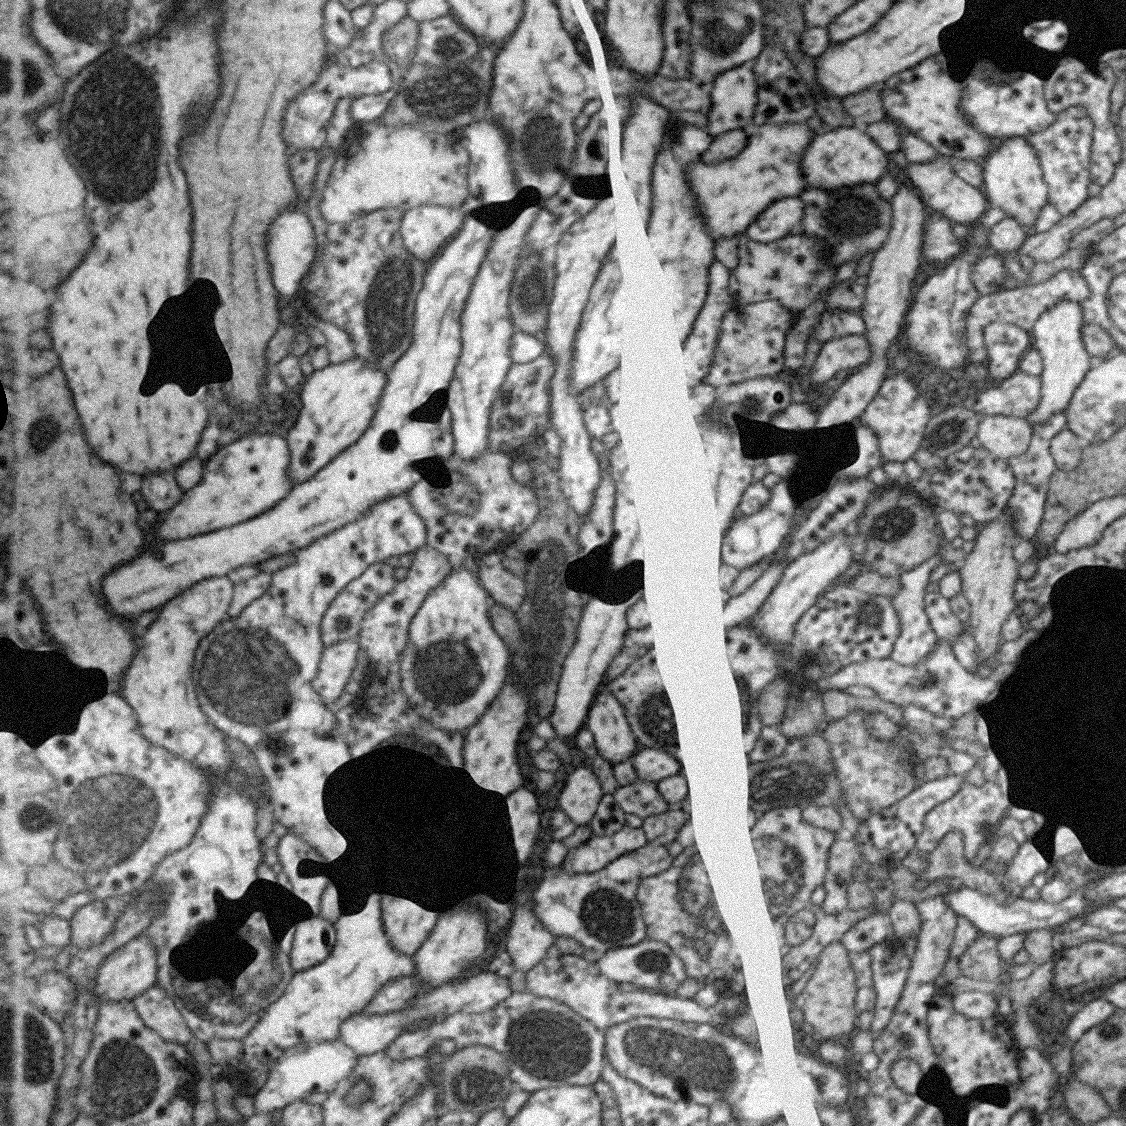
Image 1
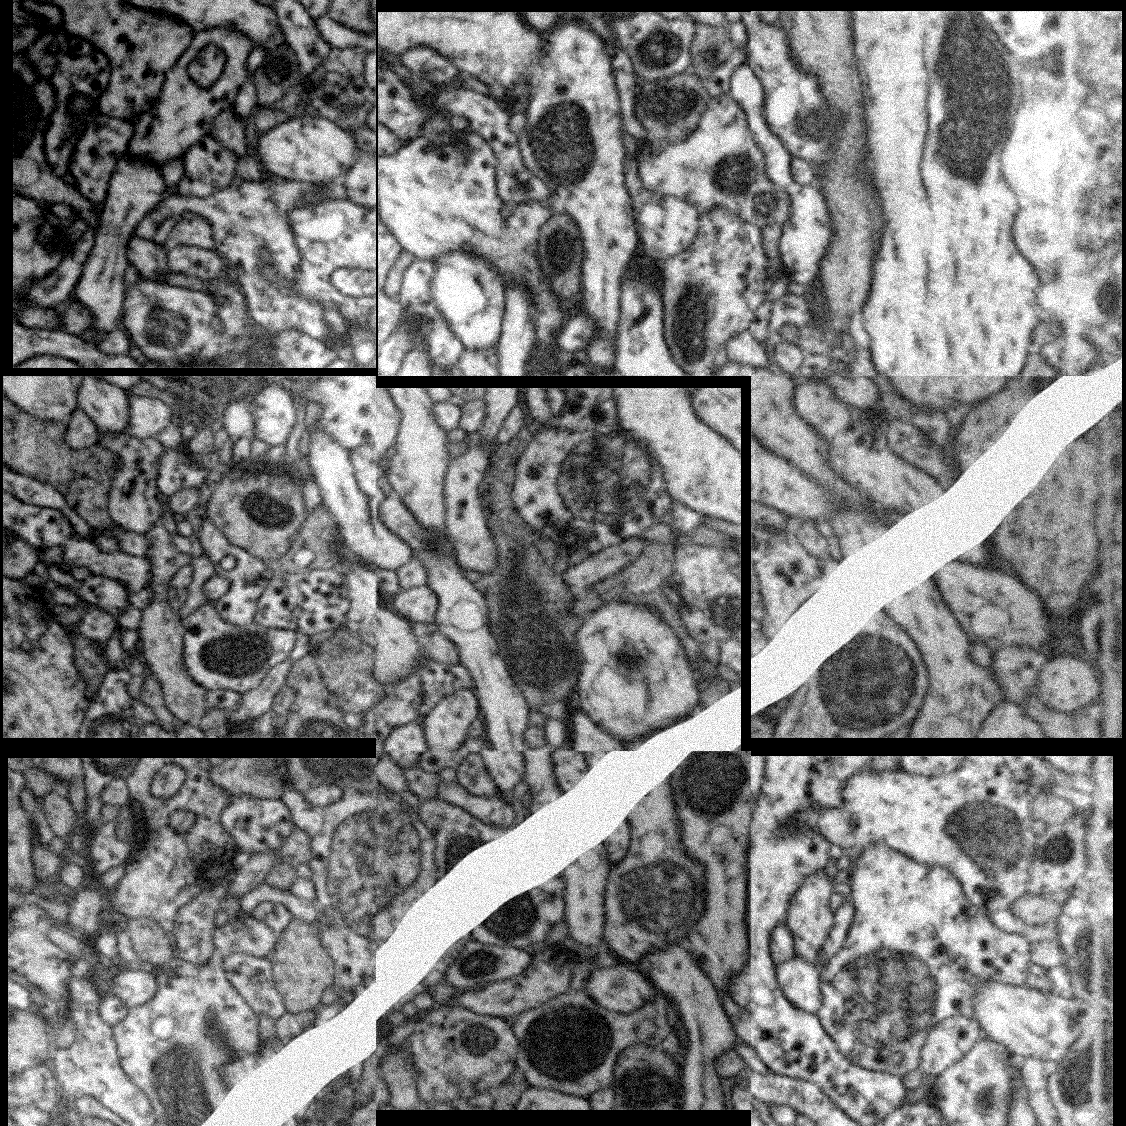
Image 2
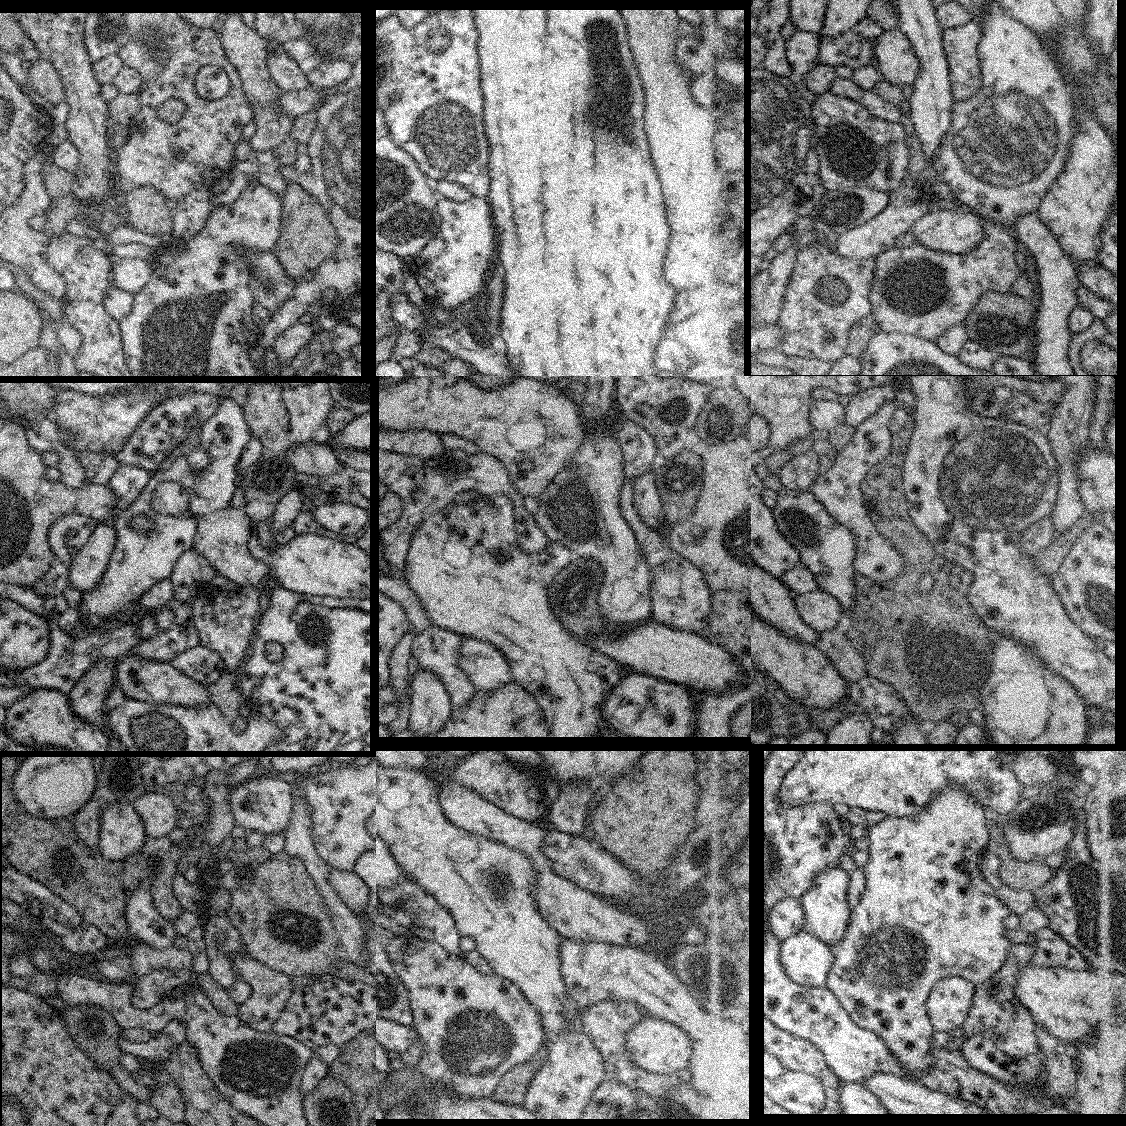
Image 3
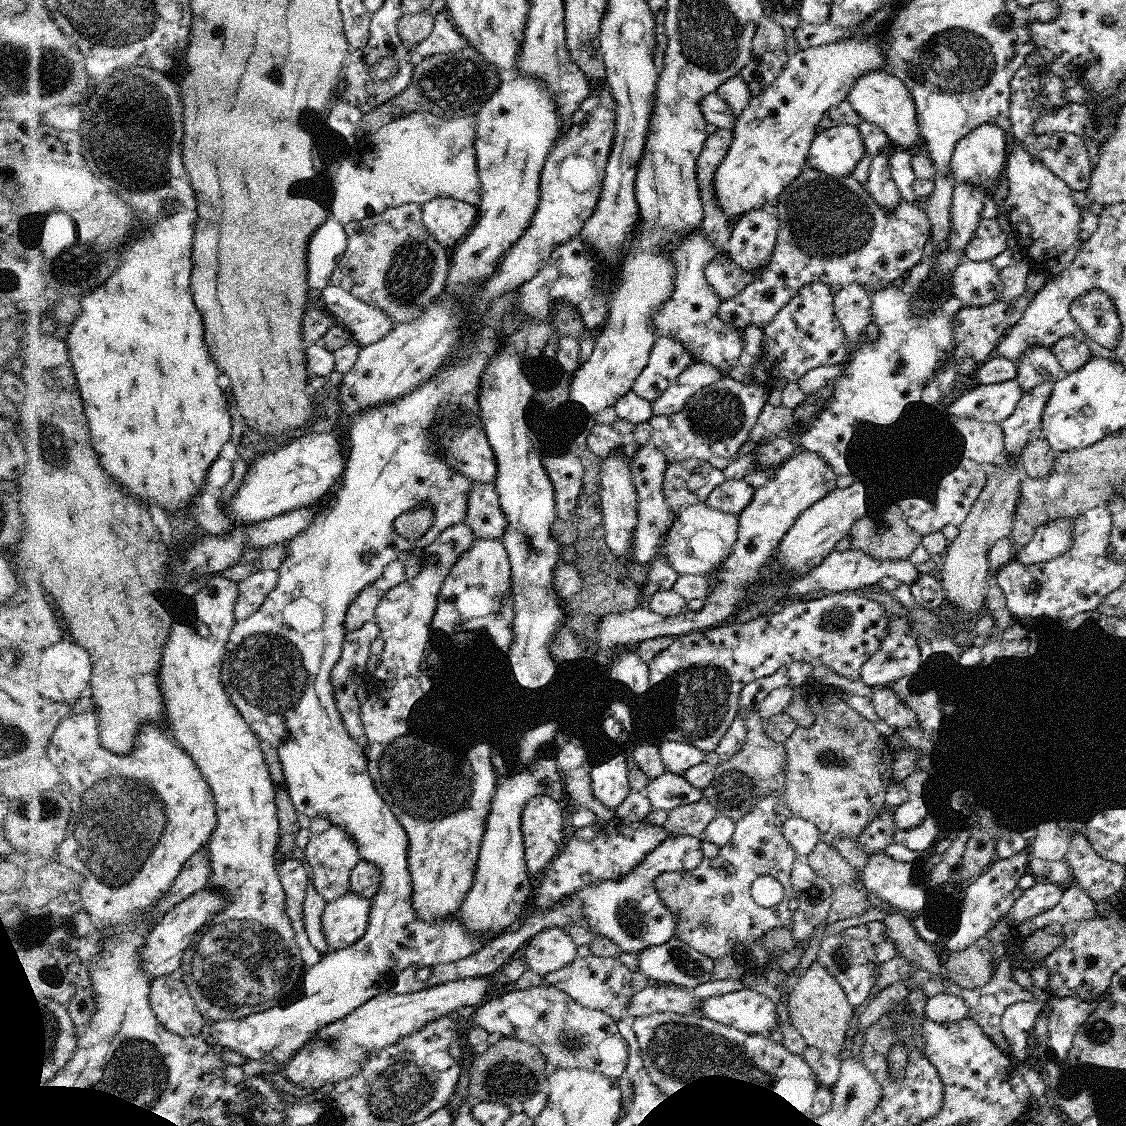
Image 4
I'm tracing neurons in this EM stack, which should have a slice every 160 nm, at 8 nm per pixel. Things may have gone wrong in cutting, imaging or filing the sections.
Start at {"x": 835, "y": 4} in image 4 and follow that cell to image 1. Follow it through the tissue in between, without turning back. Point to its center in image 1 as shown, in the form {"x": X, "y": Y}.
{"x": 858, "y": 20}

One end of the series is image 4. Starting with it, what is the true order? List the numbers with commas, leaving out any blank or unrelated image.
4, 1, 2, 3

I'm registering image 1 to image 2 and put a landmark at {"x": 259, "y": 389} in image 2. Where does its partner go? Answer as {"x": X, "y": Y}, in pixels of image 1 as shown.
{"x": 891, "y": 404}

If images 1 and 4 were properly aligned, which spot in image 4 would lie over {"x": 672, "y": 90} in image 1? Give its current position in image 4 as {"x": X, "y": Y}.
{"x": 668, "y": 91}

